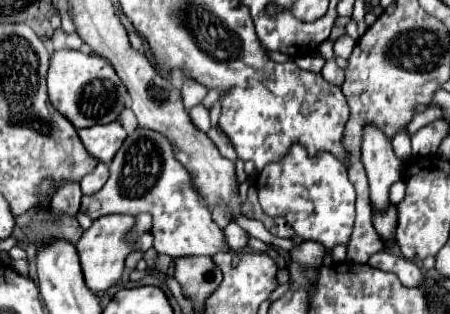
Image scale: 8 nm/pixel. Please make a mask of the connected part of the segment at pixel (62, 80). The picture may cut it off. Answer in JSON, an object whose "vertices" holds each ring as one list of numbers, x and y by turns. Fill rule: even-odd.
{"vertices":[[57,50,49,64,49,98,51,104,69,118,75,128,89,128,97,124,109,124,119,118,125,108,127,88,123,86,111,64,95,54,83,54,81,50]]}

